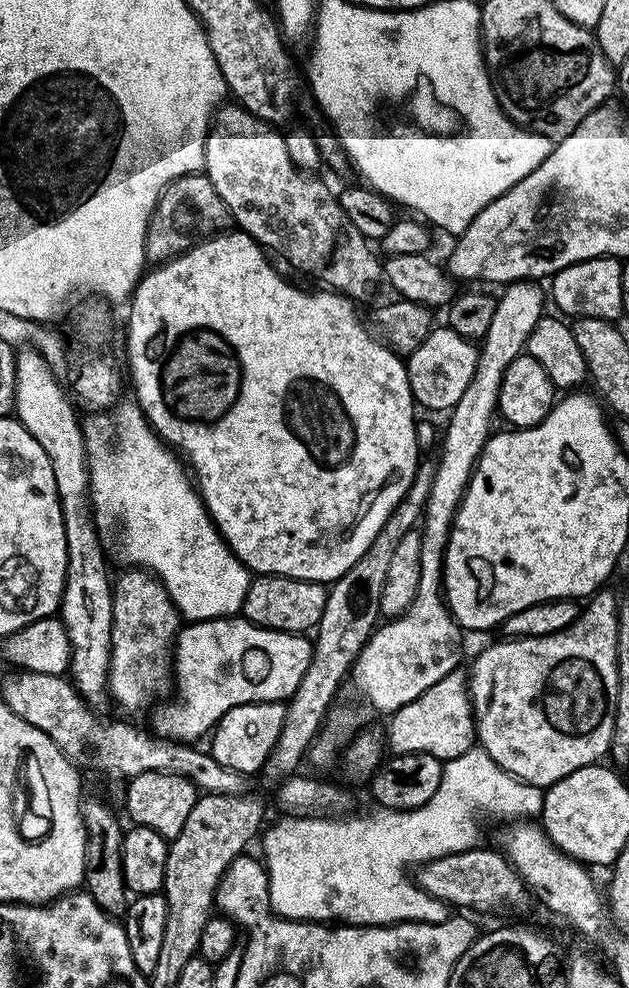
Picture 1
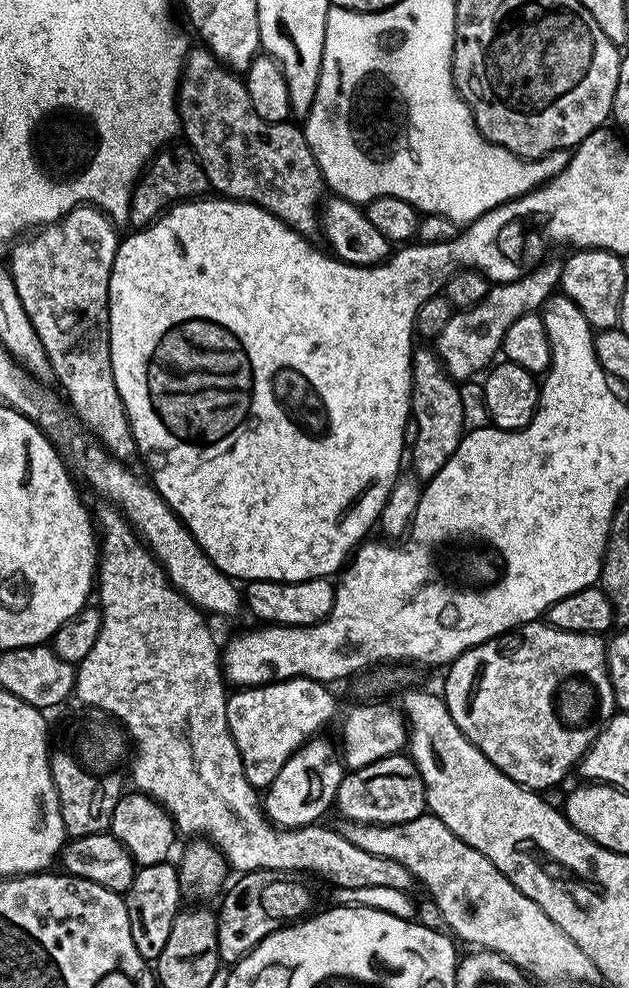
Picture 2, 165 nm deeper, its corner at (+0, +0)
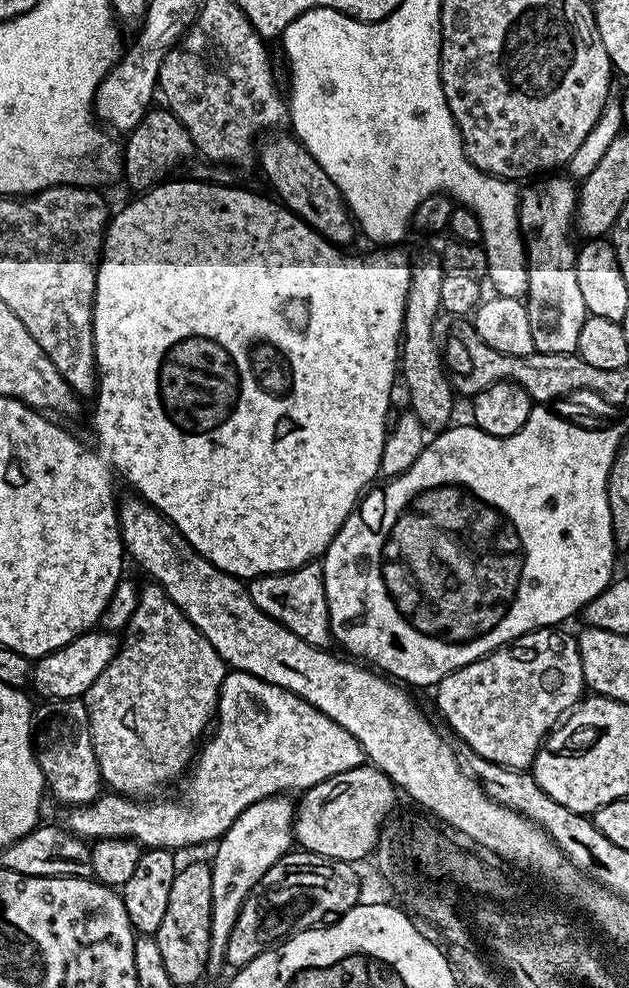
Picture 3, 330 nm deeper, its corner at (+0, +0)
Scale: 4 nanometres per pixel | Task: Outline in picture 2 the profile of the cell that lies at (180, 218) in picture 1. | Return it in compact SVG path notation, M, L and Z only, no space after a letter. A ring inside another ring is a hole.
M165 146L159 149L148 161L147 168L141 172L140 179L133 186L127 219L127 223L132 224L133 229L148 227L173 204L178 204L182 200L199 200L209 195L208 175L196 153L187 146L176 147Z

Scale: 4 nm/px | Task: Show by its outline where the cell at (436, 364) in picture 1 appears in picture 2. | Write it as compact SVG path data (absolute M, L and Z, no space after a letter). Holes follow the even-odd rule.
M545 259L522 278L505 284L493 283L486 298L482 298L471 308L453 311L450 322L446 322L442 334L434 341L436 353L444 363L444 371L457 382L465 382L471 376L479 377L497 359L498 353L504 347L506 330L510 330L511 324L518 322L522 314L543 309L548 297L559 289L560 266L559 259Z

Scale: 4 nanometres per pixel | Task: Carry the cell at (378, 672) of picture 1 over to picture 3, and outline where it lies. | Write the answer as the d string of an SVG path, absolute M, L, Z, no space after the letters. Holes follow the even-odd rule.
M281 794L254 802L254 806L238 814L236 821L224 831L215 845L216 857L210 860L214 898L210 920L209 969L225 967L226 942L230 938L230 930L234 930L234 922L238 922L240 908L262 878L262 874L266 874L270 866L288 855L293 847L296 804L288 800L291 799Z

